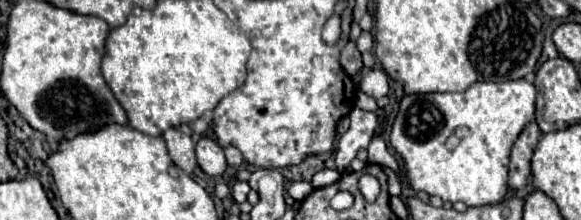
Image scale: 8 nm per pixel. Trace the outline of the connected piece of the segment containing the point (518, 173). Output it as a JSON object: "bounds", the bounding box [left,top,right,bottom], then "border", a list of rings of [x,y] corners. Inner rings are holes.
{"bounds":[508,121,540,189],"border":[[[530,121],[524,131],[518,135],[512,153],[510,153],[510,179],[508,185],[512,189],[522,189],[530,177],[530,157],[540,139],[540,127],[536,121]]]}

